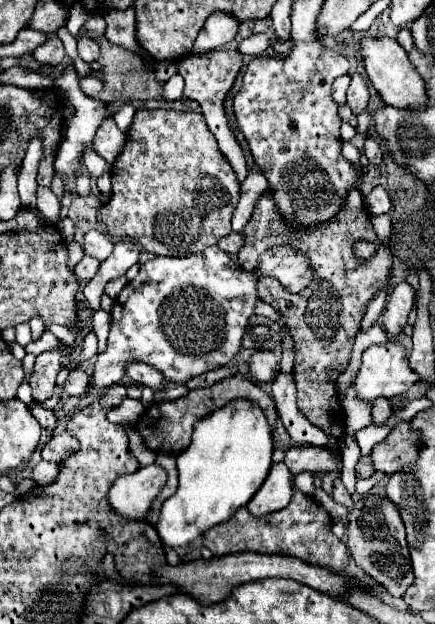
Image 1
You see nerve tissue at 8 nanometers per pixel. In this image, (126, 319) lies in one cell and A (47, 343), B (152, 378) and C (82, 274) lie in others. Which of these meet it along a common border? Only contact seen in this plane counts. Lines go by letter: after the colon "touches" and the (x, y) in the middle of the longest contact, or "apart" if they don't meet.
A: apart
B: touches (146, 363)
C: apart

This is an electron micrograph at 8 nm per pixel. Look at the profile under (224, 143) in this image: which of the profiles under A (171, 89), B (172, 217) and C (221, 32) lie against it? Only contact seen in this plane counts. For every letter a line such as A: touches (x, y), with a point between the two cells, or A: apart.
A: touches (183, 82)
B: touches (219, 148)
C: touches (206, 54)

